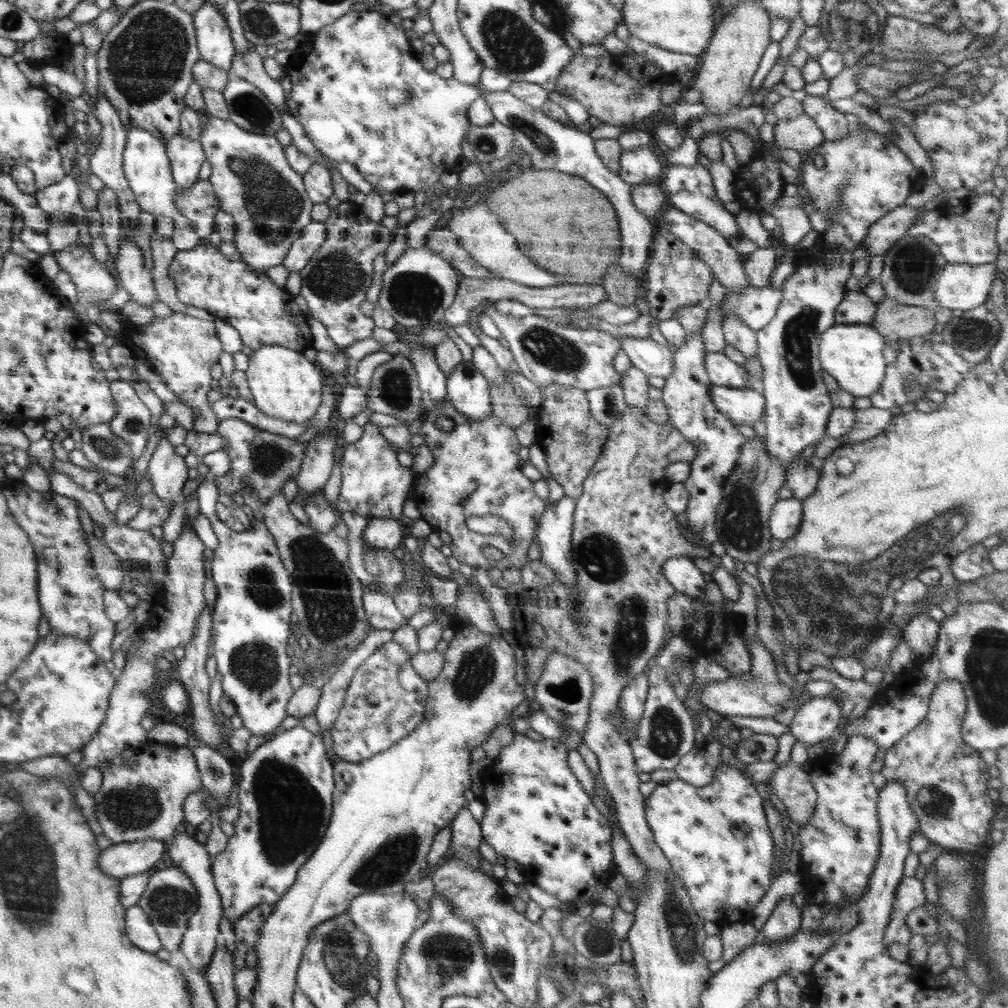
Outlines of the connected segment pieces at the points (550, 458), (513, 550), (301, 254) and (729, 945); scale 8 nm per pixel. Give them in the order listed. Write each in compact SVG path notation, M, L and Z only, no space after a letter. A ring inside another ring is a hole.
M550 383L540 387L541 403L537 409L536 442L546 454L546 464L553 478L562 485L565 496L577 500L583 492L584 478L590 473L608 441L609 426L590 415L586 391Z
M444 397L444 403L438 407L432 407L426 415L422 414L422 425L418 432L432 456L434 456L434 464L422 474L416 474L412 481L411 499L418 504L421 518L428 521L428 526L436 531L444 530L448 532L452 538L449 544L452 550L452 556L462 564L469 564L477 568L478 566L490 570L491 568L499 568L500 570L510 570L510 566L521 569L528 561L528 548L537 537L539 520L544 512L545 501L538 498L533 490L533 481L527 478L520 466L520 458L518 452L520 443L516 439L516 433L511 426L506 426L496 415L490 415L488 419L482 421L472 421L470 417L460 413L452 401L448 397ZM439 416L447 416L454 421L454 429L450 432L442 432L436 428L436 419ZM496 515L500 516L508 523L512 523L514 527L514 538L506 540L502 534L483 534L472 532L466 527L466 519L471 516ZM490 545L505 554L505 558L498 562L490 562L482 556L484 547Z
M310 222L300 234L300 237L293 241L289 252L281 262L289 272L300 272L307 265L308 261L326 241L325 222Z
M750 922L721 926L720 940L724 946L721 960L729 964L740 952L746 952L746 947L754 945L759 939L760 932Z

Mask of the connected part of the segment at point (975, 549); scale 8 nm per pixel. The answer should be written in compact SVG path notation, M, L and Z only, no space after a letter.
M980 542L958 554L950 562L950 568L956 580L961 583L964 581L973 581L982 576L988 576L988 574L994 574L997 570L990 562L989 551Z

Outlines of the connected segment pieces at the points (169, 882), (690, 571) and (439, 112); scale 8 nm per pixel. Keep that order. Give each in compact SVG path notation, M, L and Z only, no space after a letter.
M168 867L164 869L151 870L150 878L148 878L148 884L144 894L140 896L140 900L137 902L142 910L148 914L150 922L156 926L158 930L158 924L164 924L164 926L170 926L174 922L172 918L172 912L174 907L176 908L176 936L160 936L164 948L169 951L175 951L179 948L182 939L184 938L184 930L188 926L190 918L196 914L199 906L198 891L194 887L194 883L190 881L190 877L186 875L180 867Z
M674 557L664 562L662 573L675 591L692 598L702 596L709 579L688 557Z
M349 11L345 16L338 18L328 26L322 27L320 30L308 32L300 44L300 60L302 60L302 68L290 68L288 70L288 78L292 82L291 92L286 92L286 105L288 112L298 120L303 126L306 136L313 141L314 146L318 151L326 156L332 157L336 163L346 161L354 164L356 168L365 177L366 182L370 182L373 190L376 193L383 194L386 192L396 193L398 191L407 192L428 192L433 189L440 188L440 176L446 172L455 171L458 166L458 160L462 154L462 140L468 134L471 127L471 122L467 116L469 105L478 98L490 94L490 92L506 91L508 86L512 84L510 78L505 74L491 68L482 69L482 74L476 85L462 84L453 76L450 78L440 78L434 71L428 71L420 64L420 58L412 56L410 51L411 39L406 37L407 30L401 26L394 26L386 15L380 14L378 11L354 12Z

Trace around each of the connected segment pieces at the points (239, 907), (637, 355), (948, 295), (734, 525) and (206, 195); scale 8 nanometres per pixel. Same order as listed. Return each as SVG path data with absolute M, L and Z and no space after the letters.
M299 724L272 736L252 754L244 756L237 784L240 816L226 828L229 832L226 849L211 859L211 873L221 896L222 914L233 924L260 903L276 904L294 884L298 870L327 832L332 817L335 784L333 765L328 760L323 742L322 736L312 734Z
M649 337L618 338L621 350L630 360L631 365L650 376L661 376L665 380L674 369L672 348L660 346Z
M947 262L936 282L932 307L967 311L984 305L990 296L995 270L994 263L962 265Z
M756 435L750 439L747 438L740 449L738 455L738 465L732 469L732 473L726 477L724 486L722 486L722 499L718 512L716 513L715 531L718 535L718 542L724 546L724 552L733 558L739 566L746 562L758 566L760 559L772 550L770 547L771 532L768 528L769 516L774 508L774 504L780 500L779 492L785 486L785 474L787 472L786 466L782 465L776 457L770 457L766 451L765 438Z
M199 179L188 189L177 188L174 205L177 212L192 221L194 232L201 240L215 232L214 222L221 207L208 180Z

